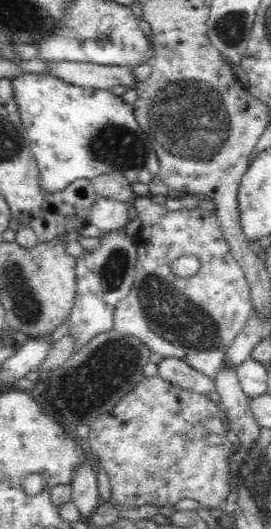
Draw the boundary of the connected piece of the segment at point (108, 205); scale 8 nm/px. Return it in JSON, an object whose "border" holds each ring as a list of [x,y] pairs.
{"border":[[[98,196],[92,205],[88,222],[102,232],[131,227],[127,203]]]}

